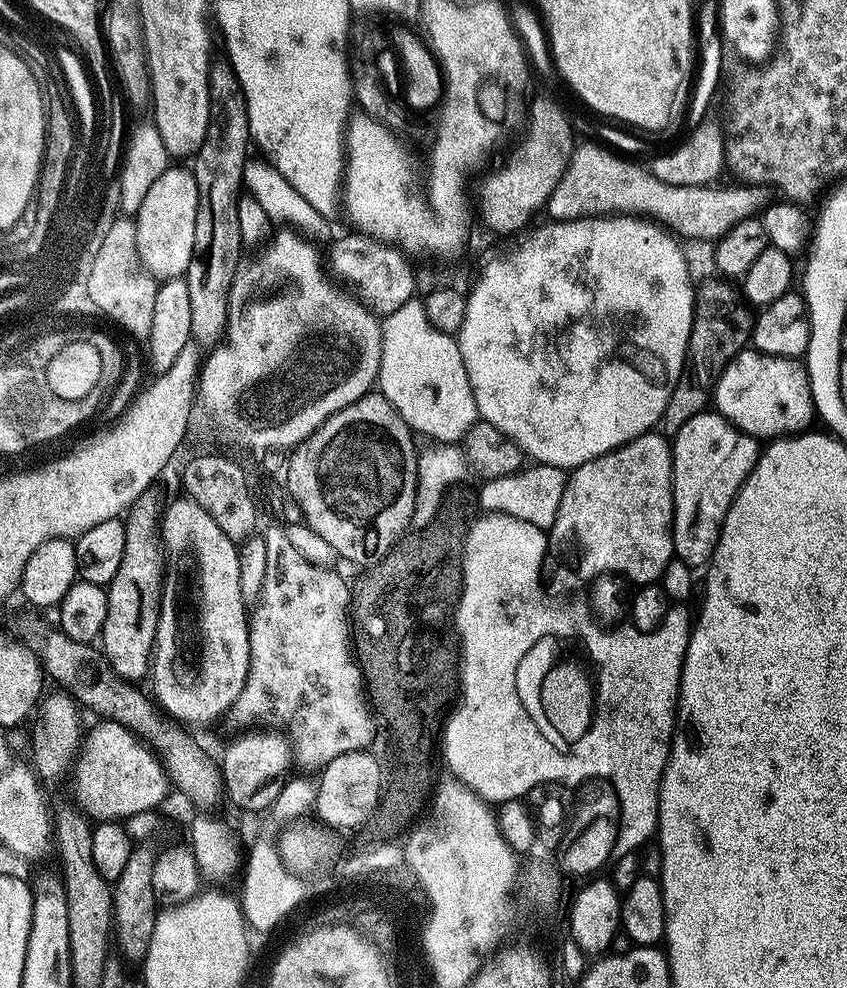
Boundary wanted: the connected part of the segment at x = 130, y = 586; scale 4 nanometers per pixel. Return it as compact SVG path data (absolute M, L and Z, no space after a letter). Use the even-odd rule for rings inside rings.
M156 490L143 492L126 513L126 550L118 574L106 586L106 622L102 622L98 648L110 667L126 681L140 682L150 672L152 650L160 617L160 598L166 571L162 547L162 505Z

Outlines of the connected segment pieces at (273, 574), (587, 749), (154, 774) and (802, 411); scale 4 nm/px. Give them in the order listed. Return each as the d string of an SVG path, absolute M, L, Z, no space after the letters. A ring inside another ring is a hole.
M278 534L278 536L269 535L267 541L265 578L261 584L259 597L255 601L255 604L257 603L256 609L251 609L248 617L250 662L248 663L246 682L242 686L240 697L236 699L232 707L228 709L226 716L227 719L232 719L238 727L244 728L240 730L251 729L248 728L251 724L258 724L254 726L272 726L268 724L277 724L278 727L284 728L282 732L290 745L290 756L294 761L295 767L297 764L298 767L305 768L306 771L316 774L319 773L328 762L333 761L334 758L337 758L340 754L367 749L369 747L367 744L376 736L376 728L372 725L373 713L370 711L370 704L366 699L366 693L364 691L364 675L360 672L360 666L356 663L353 649L350 647L350 584L349 581L344 581L331 567L320 567L304 558L302 554L287 541L284 534Z
M504 512L480 517L473 519L468 527L468 537L462 541L464 591L460 594L457 626L467 637L467 668L464 669L467 701L455 705L448 717L453 716L444 728L444 760L452 771L449 773L485 802L520 800L535 784L579 786L586 780L610 778L620 803L620 829L612 855L617 858L636 852L657 835L660 826L660 783L668 755L672 753L680 675L692 633L693 613L688 613L683 603L676 602L652 632L636 636L635 630L628 632L628 636L616 636L616 640L600 641L600 649L606 659L598 684L600 712L596 712L596 724L588 724L588 728L576 728L576 724L572 724L572 732L580 732L580 736L564 736L564 732L556 736L556 728L544 720L544 708L540 708L540 700L544 700L544 696L540 696L540 688L536 688L536 684L512 684L512 672L516 672L516 660L520 660L528 645L528 635L536 640L536 627L530 624L536 619L536 564L545 567L544 551L549 551L549 537L545 529ZM614 648L620 648L621 660L613 658ZM608 696L612 696L612 720L616 720L616 724L600 724L600 716L608 716Z
M101 719L83 733L74 757L79 811L96 822L124 822L140 812L159 809L170 791L164 768L129 729L112 719Z
M752 346L743 348L716 380L714 408L741 432L756 437L760 442L771 442L777 438L807 432L813 427L812 420L814 421L816 416L816 403L812 400L807 367L799 359L790 356L771 356L757 351Z

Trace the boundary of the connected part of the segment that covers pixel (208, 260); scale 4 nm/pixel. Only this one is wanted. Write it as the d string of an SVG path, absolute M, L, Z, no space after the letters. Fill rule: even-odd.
M216 58L208 65L210 118L206 138L197 150L191 172L198 182L198 218L194 222L194 250L186 279L190 286L192 340L200 346L221 343L228 325L228 295L238 271L242 245L236 203L242 195L244 166L250 159L248 111L242 86L227 59Z

